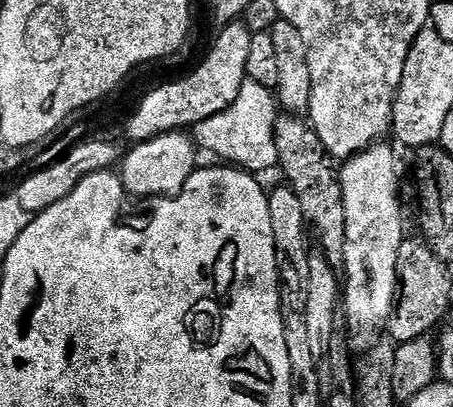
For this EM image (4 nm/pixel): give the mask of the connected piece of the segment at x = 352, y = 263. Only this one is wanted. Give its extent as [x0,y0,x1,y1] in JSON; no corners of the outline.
[339,142,407,353]

